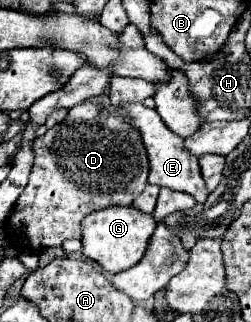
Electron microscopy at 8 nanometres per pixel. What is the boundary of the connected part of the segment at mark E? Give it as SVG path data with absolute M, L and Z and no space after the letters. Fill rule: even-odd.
M127 104L127 106L121 106L121 108L125 112L129 112L131 120L135 122L137 130L143 136L143 142L145 142L145 148L147 148L147 156L149 156L149 162L151 162L149 184L155 184L159 188L171 188L171 190L187 192L199 204L203 204L211 192L207 192L207 186L203 184L203 176L201 176L201 170L199 170L199 164L197 164L197 158L191 156L183 148L183 138L179 138L177 134L173 134L163 124L161 116L153 108L145 108L143 104Z

